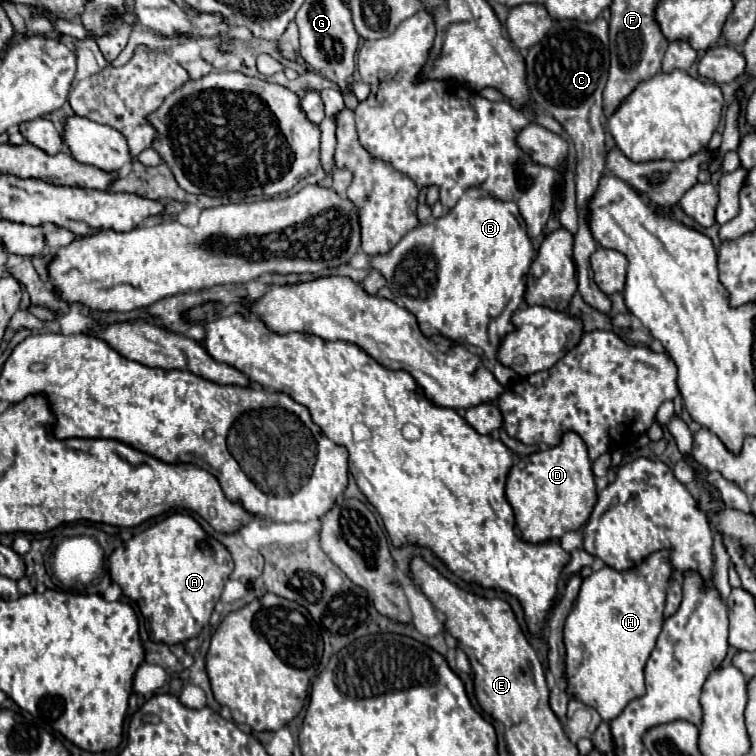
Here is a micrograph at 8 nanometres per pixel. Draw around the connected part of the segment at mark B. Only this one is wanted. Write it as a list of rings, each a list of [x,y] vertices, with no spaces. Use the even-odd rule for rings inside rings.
[[[469,188],[445,216],[433,220],[431,224],[413,228],[389,254],[371,258],[371,264],[383,274],[395,300],[417,316],[419,328],[423,328],[425,336],[443,336],[455,344],[469,344],[481,350],[483,358],[495,366],[493,374],[505,388],[517,378],[517,374],[499,364],[497,352],[503,336],[515,330],[511,316],[525,302],[527,274],[535,256],[527,230],[523,230],[515,212],[519,212],[515,202],[501,202],[481,194],[477,188]]]

